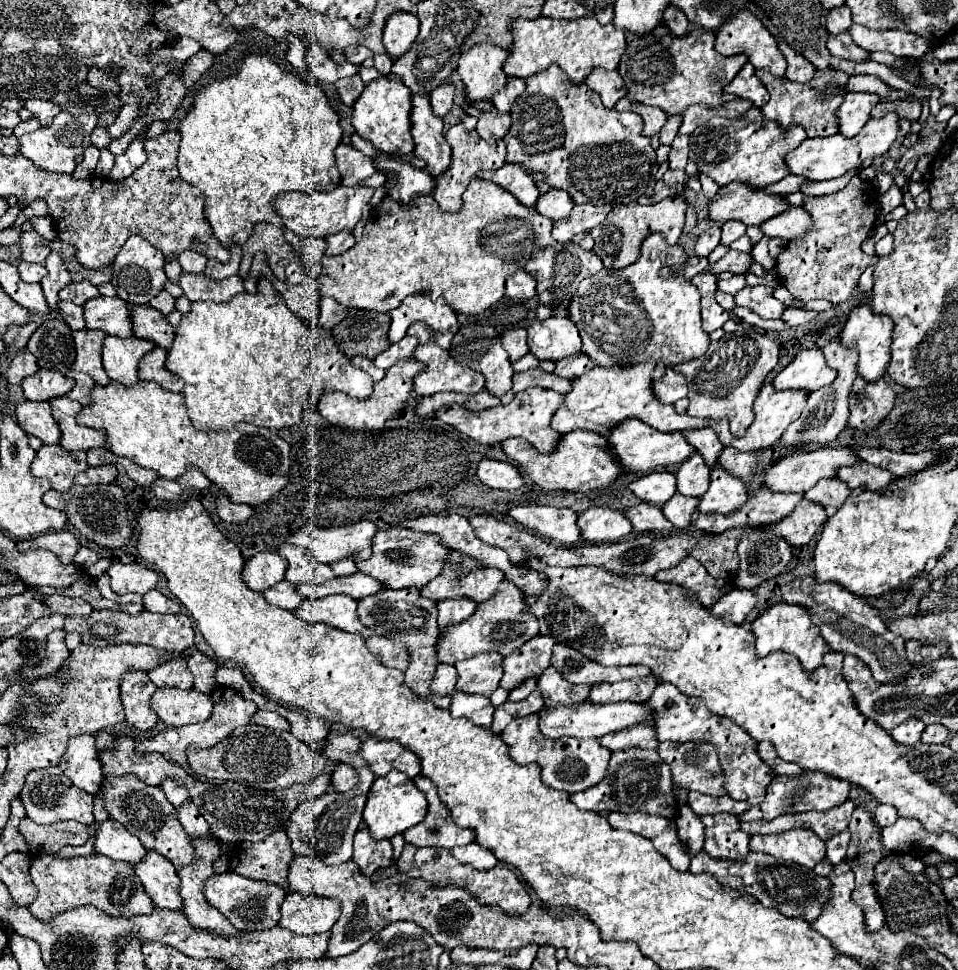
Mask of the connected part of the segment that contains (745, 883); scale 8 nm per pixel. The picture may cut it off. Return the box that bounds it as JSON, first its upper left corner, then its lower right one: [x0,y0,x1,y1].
[689,851,833,923]

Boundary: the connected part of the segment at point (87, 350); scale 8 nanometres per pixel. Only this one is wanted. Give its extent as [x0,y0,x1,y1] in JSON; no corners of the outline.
[71,331,109,387]

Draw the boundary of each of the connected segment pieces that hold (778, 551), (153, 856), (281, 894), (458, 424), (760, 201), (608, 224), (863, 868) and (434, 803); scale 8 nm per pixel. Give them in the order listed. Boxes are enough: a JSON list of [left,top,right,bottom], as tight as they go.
[[735,529,793,589],[133,851,183,911],[205,871,287,931],[437,387,565,453],[709,181,791,225],[591,195,687,269],[847,807,885,931],[403,775,475,849]]

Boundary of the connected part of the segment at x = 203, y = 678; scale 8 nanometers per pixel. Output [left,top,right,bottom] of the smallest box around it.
[187,651,219,695]

